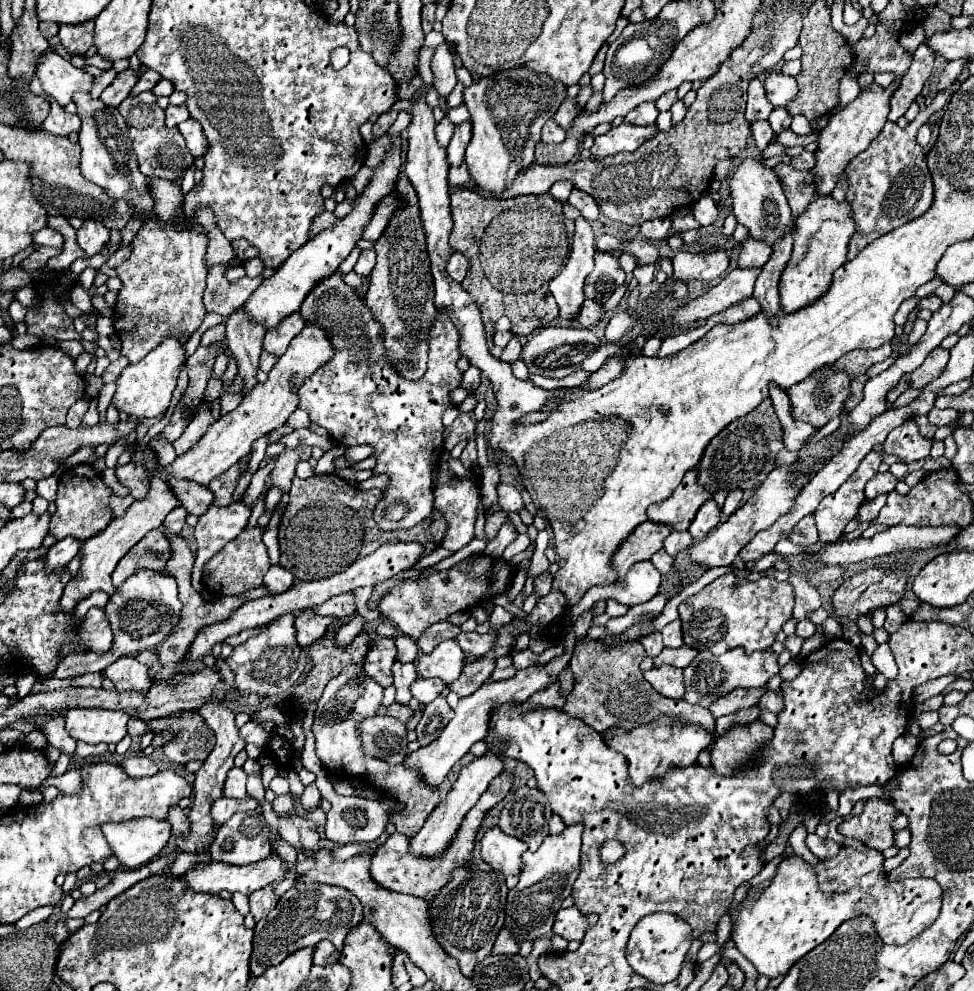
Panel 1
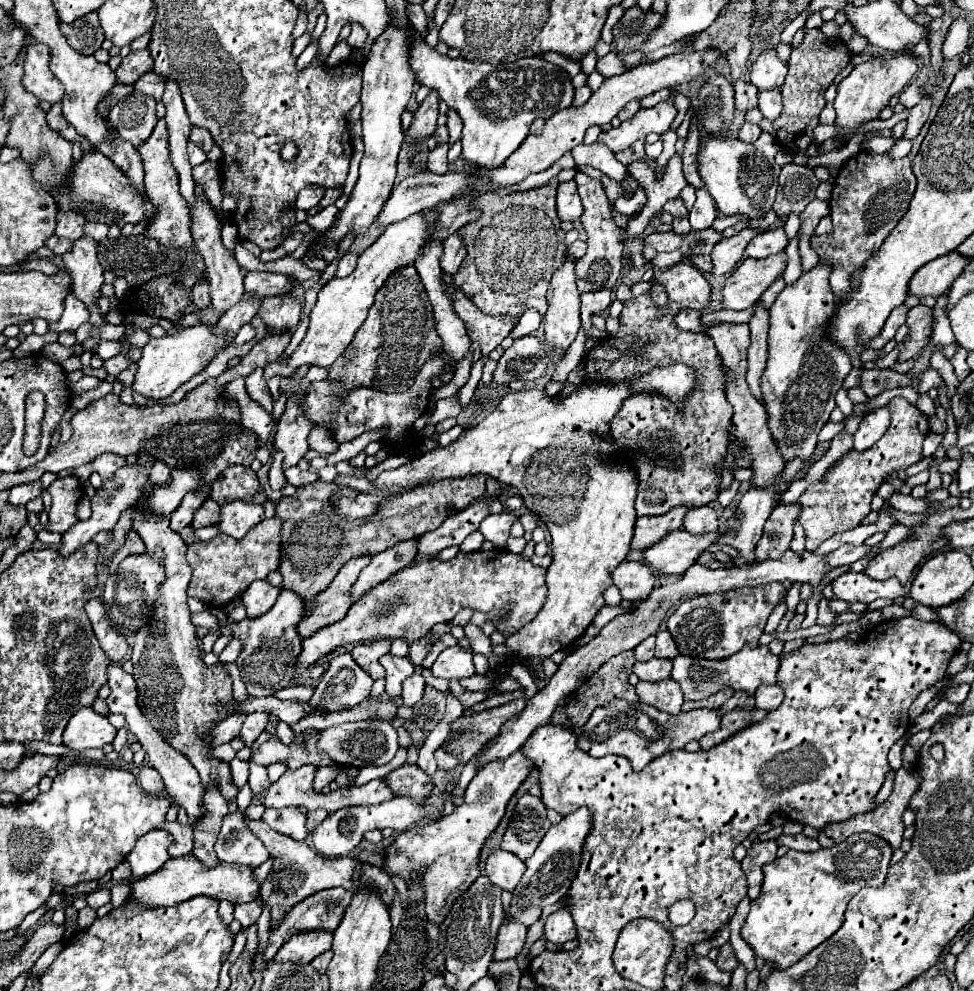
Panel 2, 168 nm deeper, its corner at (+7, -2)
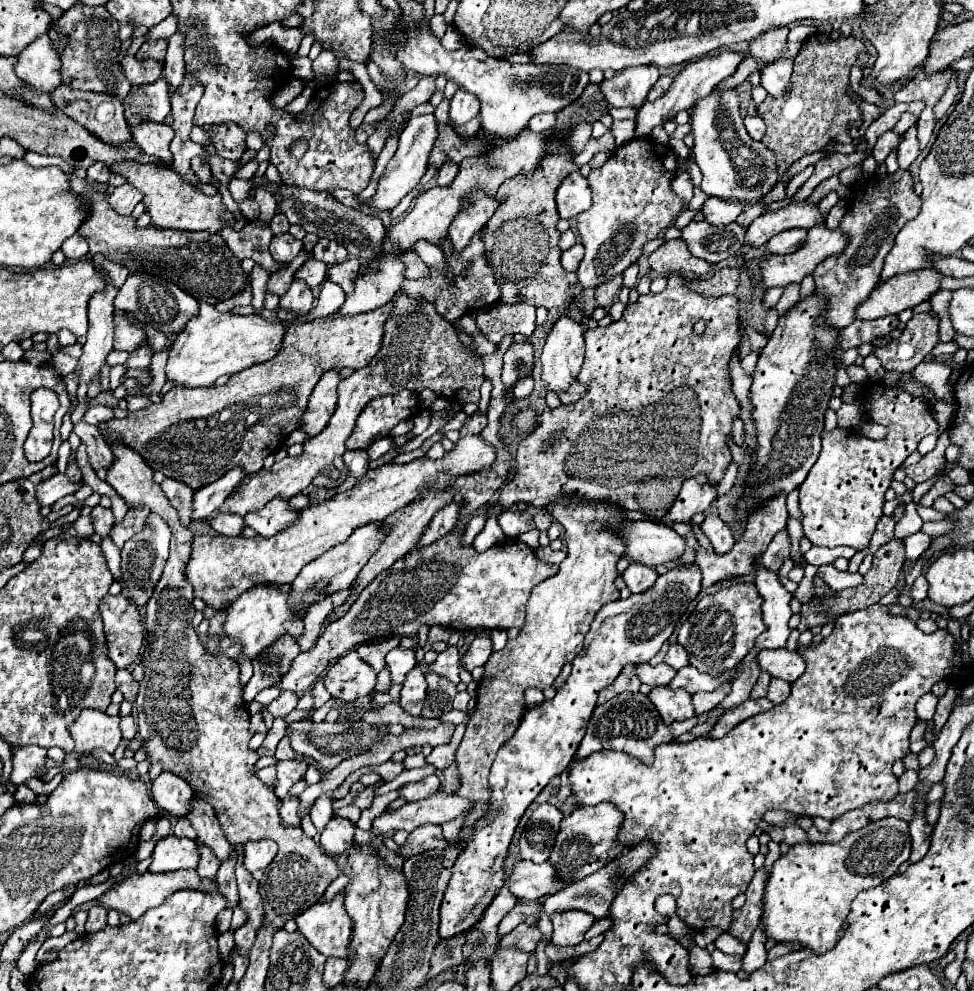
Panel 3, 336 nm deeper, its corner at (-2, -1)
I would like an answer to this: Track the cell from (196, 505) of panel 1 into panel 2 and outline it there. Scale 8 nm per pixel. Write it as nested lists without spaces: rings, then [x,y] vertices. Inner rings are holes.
[[[207,499],[207,501],[201,505],[201,509],[197,509],[193,527],[199,529],[199,527],[215,525],[215,523],[219,521],[219,511],[221,511],[221,507],[219,507],[217,503],[213,503],[213,499]]]

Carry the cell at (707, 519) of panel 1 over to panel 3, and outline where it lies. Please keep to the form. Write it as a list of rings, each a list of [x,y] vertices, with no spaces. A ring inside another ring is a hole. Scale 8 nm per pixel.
[[[708,514],[704,518],[704,522],[700,524],[702,532],[710,538],[710,542],[714,544],[714,550],[716,554],[726,554],[730,552],[732,544],[734,544],[734,538],[732,538],[732,530],[730,526],[716,514]]]

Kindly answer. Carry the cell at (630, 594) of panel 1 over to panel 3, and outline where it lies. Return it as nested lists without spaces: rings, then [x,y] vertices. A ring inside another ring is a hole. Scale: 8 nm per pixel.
[[[630,564],[624,572],[622,572],[622,578],[628,586],[628,590],[632,594],[638,594],[638,592],[646,592],[654,586],[654,582],[658,580],[658,572],[654,568],[648,568],[644,564]]]

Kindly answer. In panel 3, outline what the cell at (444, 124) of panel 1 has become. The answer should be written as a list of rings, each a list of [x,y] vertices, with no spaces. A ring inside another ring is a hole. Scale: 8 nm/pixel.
[[[446,162],[446,166],[440,166],[438,170],[438,186],[446,186],[454,180],[458,172],[458,166],[454,166],[454,162]]]

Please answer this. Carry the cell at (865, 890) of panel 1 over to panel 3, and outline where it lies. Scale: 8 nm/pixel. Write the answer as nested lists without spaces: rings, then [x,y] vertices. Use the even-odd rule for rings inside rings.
[[[884,818],[872,822],[866,828],[850,832],[844,840],[836,844],[796,844],[780,856],[770,872],[764,906],[762,906],[762,926],[768,938],[780,942],[798,942],[802,948],[812,950],[814,954],[824,954],[838,942],[838,934],[842,934],[846,926],[846,916],[850,912],[852,900],[868,888],[874,888],[886,882],[890,876],[898,872],[898,866],[910,858],[910,834],[908,824],[898,818]]]

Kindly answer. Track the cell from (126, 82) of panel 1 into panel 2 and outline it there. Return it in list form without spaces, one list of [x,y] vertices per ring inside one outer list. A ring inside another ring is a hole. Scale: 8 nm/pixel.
[[[149,49],[143,51],[131,51],[127,57],[123,57],[119,69],[115,71],[117,75],[117,83],[135,83],[145,71],[153,69],[153,57],[149,53]]]

